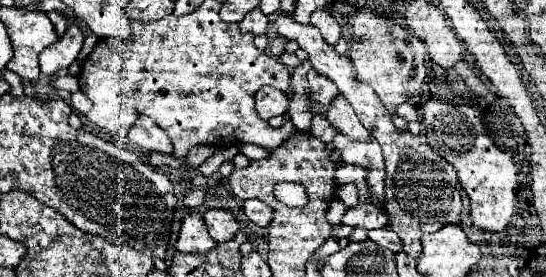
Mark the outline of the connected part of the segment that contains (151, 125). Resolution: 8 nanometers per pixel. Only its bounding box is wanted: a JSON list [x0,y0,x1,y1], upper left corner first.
[128,116,172,154]

